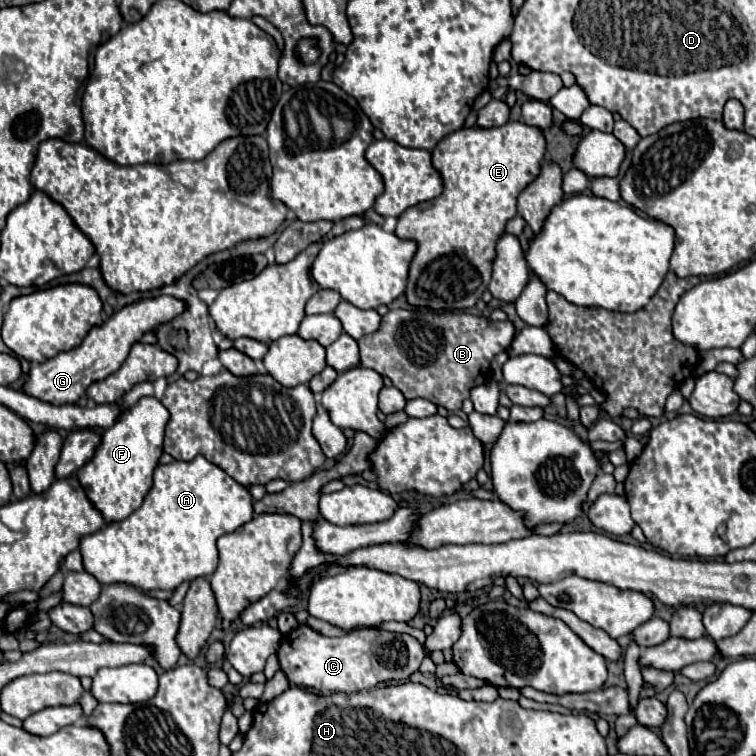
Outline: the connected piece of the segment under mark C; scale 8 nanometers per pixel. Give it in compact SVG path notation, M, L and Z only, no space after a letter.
M298 626L282 638L278 650L280 668L290 684L314 690L316 694L362 692L382 682L408 680L424 660L422 644L410 634L386 632L380 628L352 630L340 638L326 638L310 626Z

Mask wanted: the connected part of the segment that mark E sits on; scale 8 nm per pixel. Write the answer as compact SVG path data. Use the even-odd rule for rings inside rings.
M492 100L478 112L476 124L484 124L484 128L456 130L440 140L440 144L432 150L432 164L442 176L444 190L432 202L422 202L408 208L398 218L394 230L398 238L416 240L418 244L404 292L410 306L428 310L466 310L472 308L482 298L482 292L488 288L488 282L492 278L492 262L496 256L496 240L502 236L506 222L516 216L516 198L538 176L540 162L546 150L544 136L538 128L522 122L508 122L508 114L510 110L502 100Z

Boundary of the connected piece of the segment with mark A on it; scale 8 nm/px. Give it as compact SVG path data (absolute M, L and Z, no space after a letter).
M196 456L192 462L170 462L154 470L154 486L144 498L144 504L120 522L106 524L92 536L82 538L80 552L84 558L84 570L92 574L100 584L128 584L138 590L174 590L182 582L212 576L218 564L216 540L222 534L236 532L252 520L254 498L248 488L236 484L222 468L216 468L204 456Z

